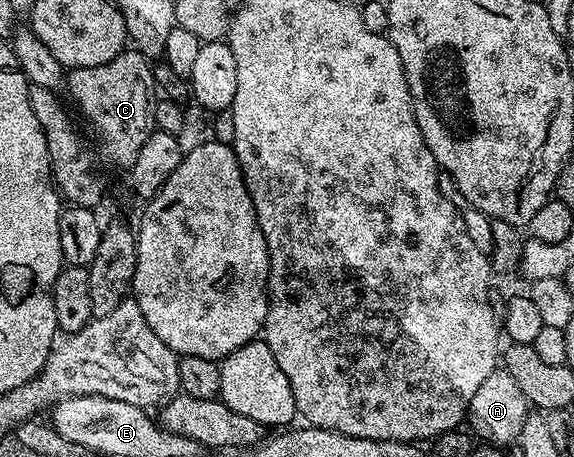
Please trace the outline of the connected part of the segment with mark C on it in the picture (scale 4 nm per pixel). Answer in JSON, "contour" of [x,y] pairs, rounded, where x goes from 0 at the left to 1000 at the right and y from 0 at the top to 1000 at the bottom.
{"contour":[[[214,107],[206,123],[181,142],[159,147],[125,147],[111,173],[113,197],[122,197],[132,232],[143,241],[143,252],[164,276],[171,304],[178,311],[178,330],[213,370],[223,370],[237,352],[237,335],[244,335],[244,317],[260,300],[268,267],[268,230],[272,208],[261,201],[261,182],[268,164],[261,158],[263,131],[256,129],[239,107]]]}

